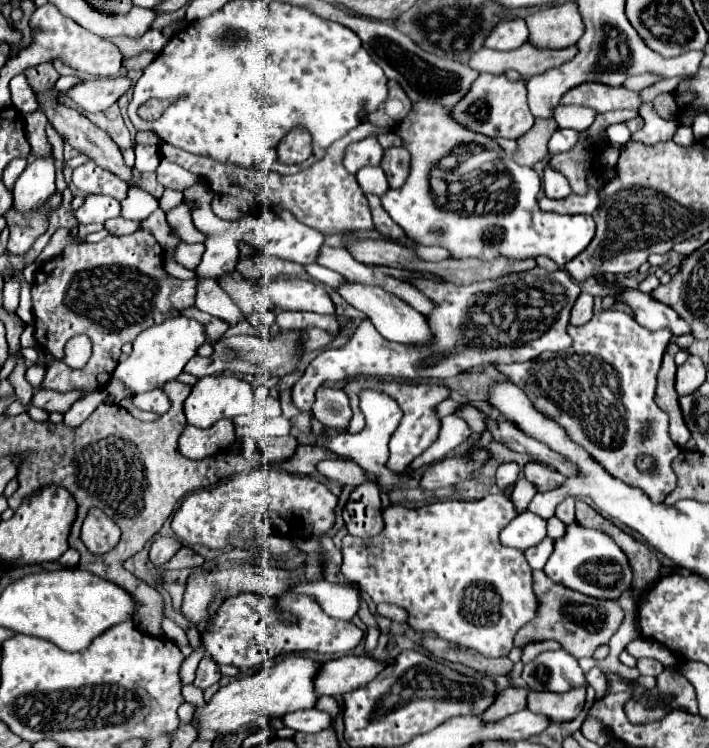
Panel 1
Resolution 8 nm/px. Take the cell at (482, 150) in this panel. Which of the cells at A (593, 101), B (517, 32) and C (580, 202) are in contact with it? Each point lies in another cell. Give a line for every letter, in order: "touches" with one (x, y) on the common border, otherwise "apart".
A: apart
B: apart
C: touches (560, 213)

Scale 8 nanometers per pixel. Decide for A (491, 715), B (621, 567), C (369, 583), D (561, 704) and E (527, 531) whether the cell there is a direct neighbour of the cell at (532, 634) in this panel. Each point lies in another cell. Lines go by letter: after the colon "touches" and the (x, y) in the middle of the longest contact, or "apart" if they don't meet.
A: apart
B: touches (575, 590)
C: touches (535, 610)
D: apart
E: apart

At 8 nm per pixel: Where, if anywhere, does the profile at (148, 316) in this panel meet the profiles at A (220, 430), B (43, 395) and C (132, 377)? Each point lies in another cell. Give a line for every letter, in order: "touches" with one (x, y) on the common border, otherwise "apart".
A: apart
B: touches (62, 392)
C: touches (155, 324)

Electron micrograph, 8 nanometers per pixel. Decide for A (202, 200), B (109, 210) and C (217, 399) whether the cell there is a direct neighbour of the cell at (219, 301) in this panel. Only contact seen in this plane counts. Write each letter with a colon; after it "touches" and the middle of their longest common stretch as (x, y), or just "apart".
A: touches (204, 276)
B: apart
C: apart

